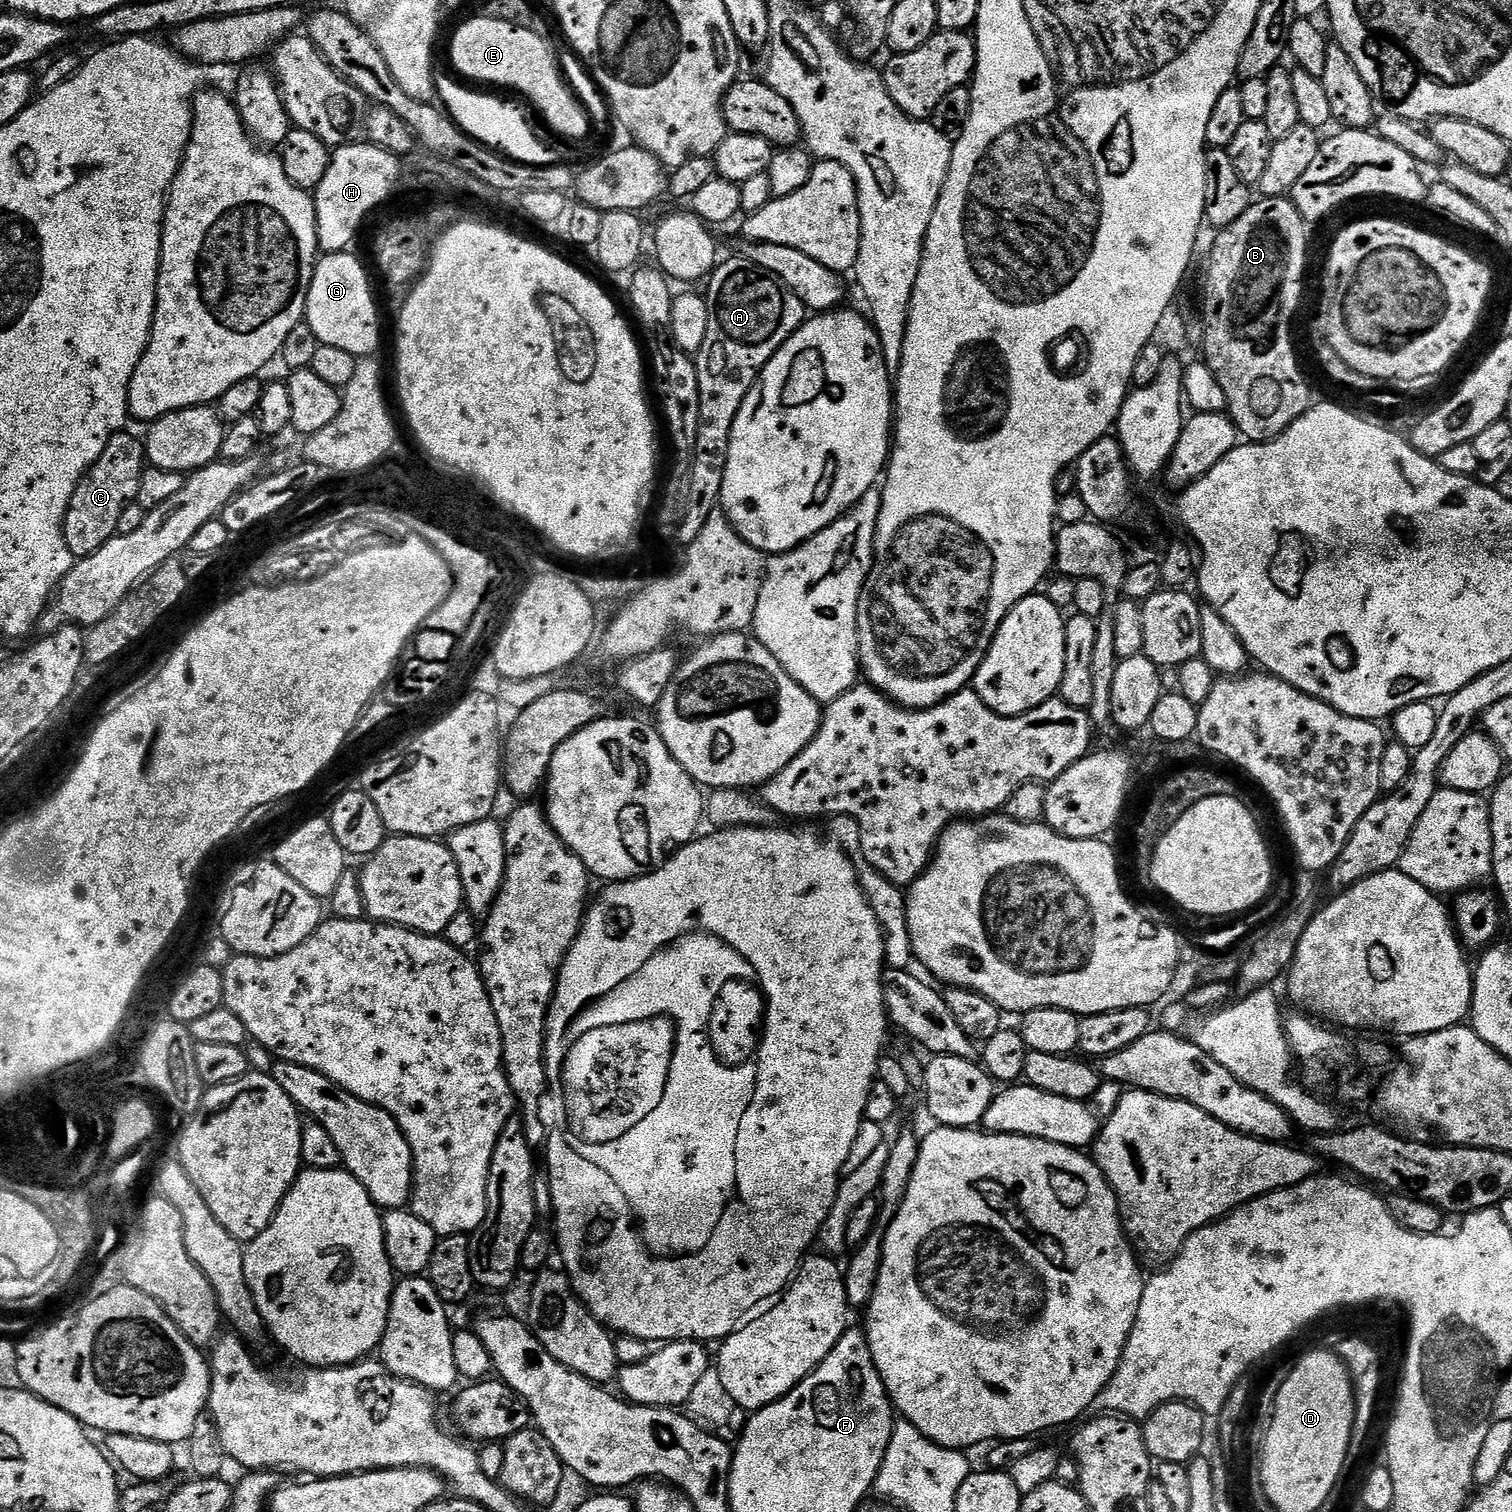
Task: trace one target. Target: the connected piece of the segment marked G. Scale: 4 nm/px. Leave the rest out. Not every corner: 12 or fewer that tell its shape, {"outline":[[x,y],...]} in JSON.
{"outline":[[346,250],[317,261],[304,320],[320,344],[370,358],[380,322]]}

